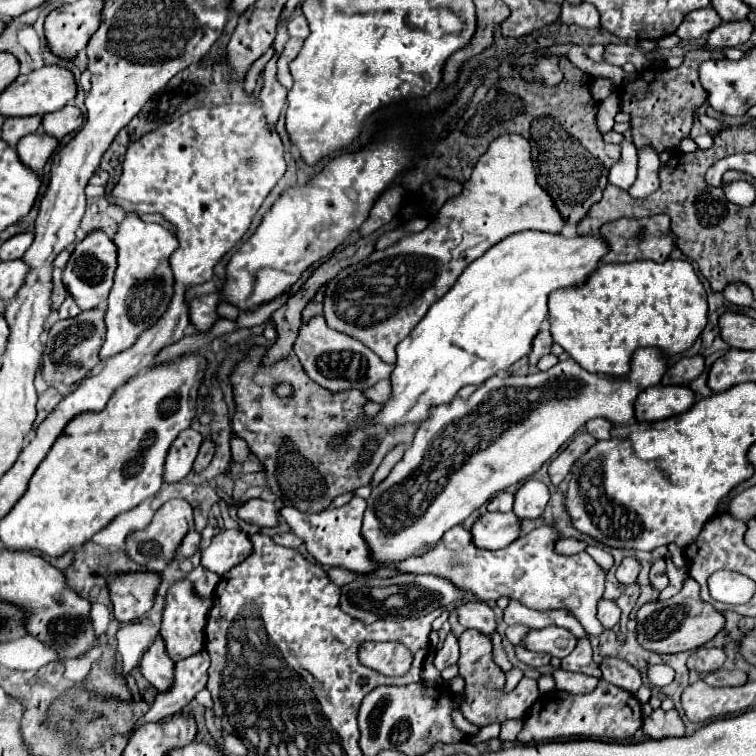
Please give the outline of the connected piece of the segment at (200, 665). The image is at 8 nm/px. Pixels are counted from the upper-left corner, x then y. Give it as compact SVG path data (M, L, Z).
M201 649L193 657L177 661L175 665L175 681L173 689L167 693L159 693L151 709L137 721L137 727L143 723L155 723L169 715L179 713L197 691L201 691L207 683L207 669L209 669L209 653Z

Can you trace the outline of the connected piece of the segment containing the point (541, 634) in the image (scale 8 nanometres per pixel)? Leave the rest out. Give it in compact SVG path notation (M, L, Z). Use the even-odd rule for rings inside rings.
M545 627L545 629L537 629L537 631L529 631L521 645L529 651L545 651L553 657L567 657L573 651L575 645L575 637L571 631L561 629L561 627Z

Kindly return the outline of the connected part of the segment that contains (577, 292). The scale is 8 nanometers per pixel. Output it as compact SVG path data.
M689 261L609 263L599 265L583 285L553 291L549 295L549 323L553 341L559 343L583 369L589 373L623 377L629 373L631 357L639 347L661 349L667 357L691 349L707 325L707 293Z

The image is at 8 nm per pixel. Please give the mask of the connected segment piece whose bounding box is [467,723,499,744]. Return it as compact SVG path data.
M493 723L493 725L487 725L483 729L479 730L477 735L473 735L467 738L467 742L471 744L478 744L489 741L493 737L499 737L499 723Z

